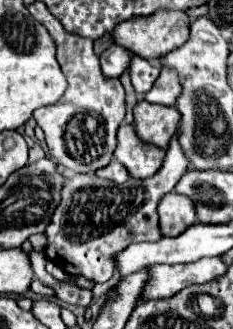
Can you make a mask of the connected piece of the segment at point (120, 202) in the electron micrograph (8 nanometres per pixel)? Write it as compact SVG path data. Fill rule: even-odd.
M174 134L162 168L146 180L130 178L124 184L116 184L98 178L96 174L76 174L64 180L62 200L46 228L46 258L56 266L62 266L62 270L66 270L70 276L86 276L92 282L110 280L114 274L116 254L120 254L130 244L156 242L162 238L156 212L158 202L162 196L174 190L188 166L190 160L178 142L178 134Z

